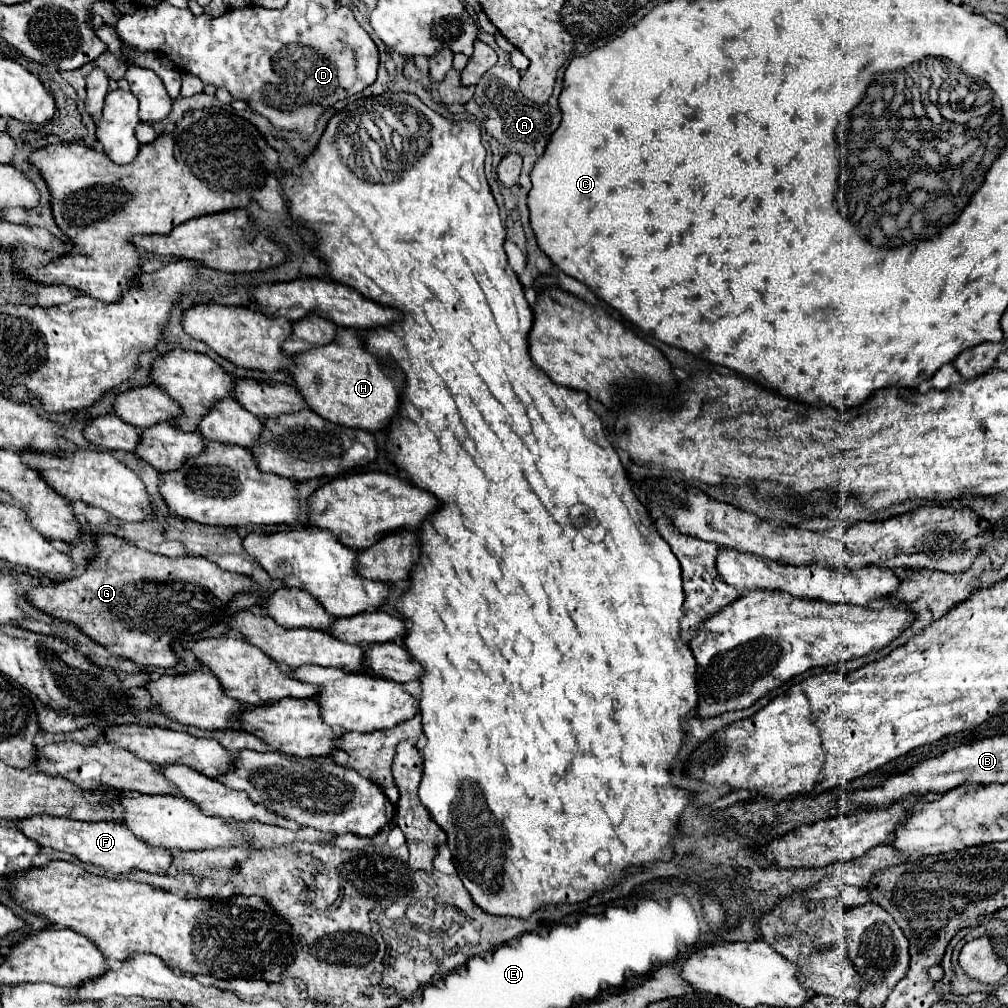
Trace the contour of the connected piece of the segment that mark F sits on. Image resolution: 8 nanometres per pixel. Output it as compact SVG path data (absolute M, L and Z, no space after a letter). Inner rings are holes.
M31 816L15 822L13 826L17 826L17 830L21 830L27 838L35 840L39 846L67 852L85 864L101 866L113 874L127 874L135 870L167 874L167 870L173 864L171 850L155 850L153 846L139 842L131 834L131 830L127 830L123 824L117 822L79 822L55 816Z

